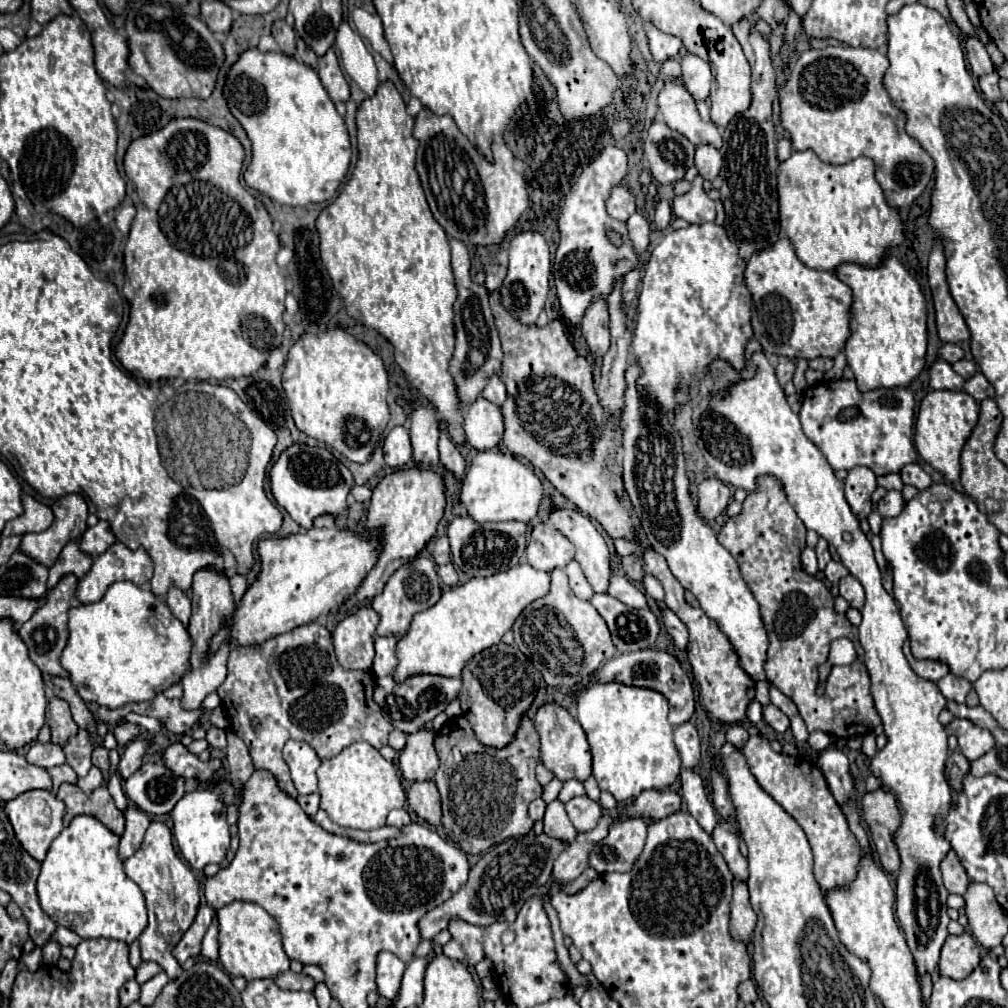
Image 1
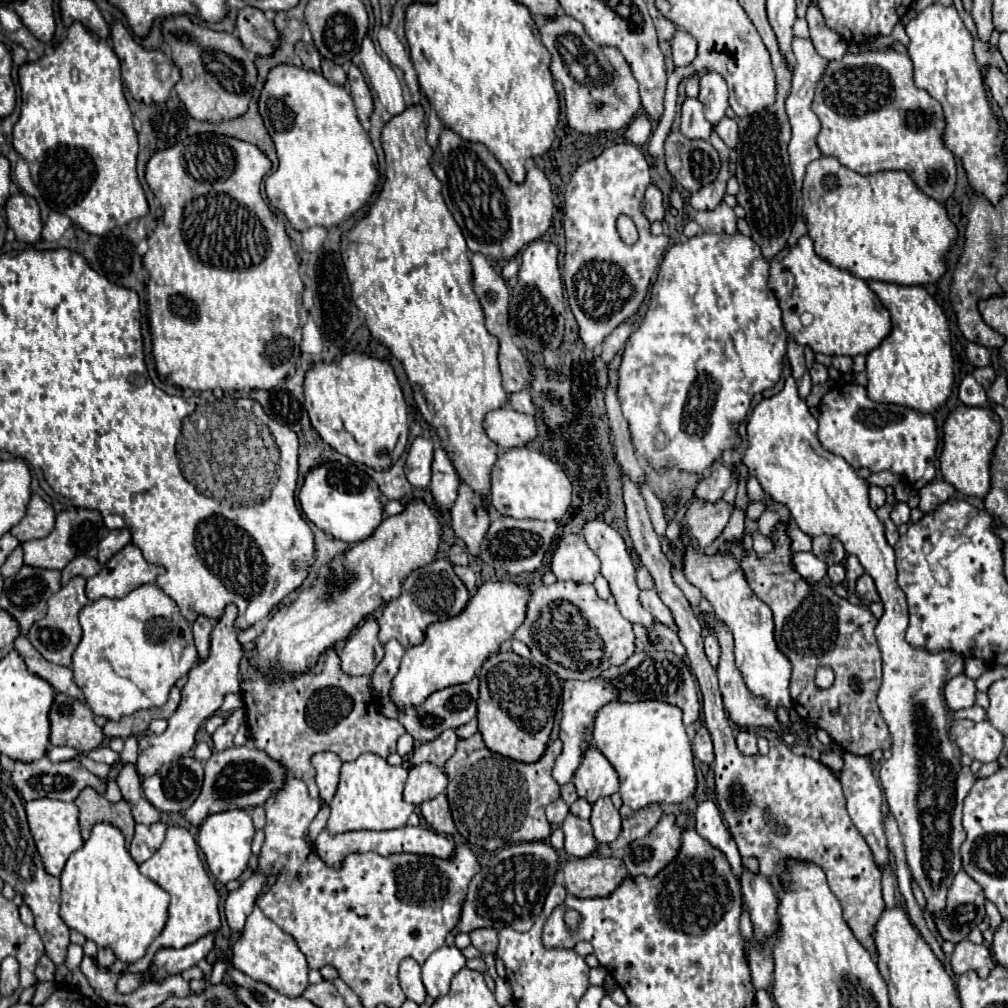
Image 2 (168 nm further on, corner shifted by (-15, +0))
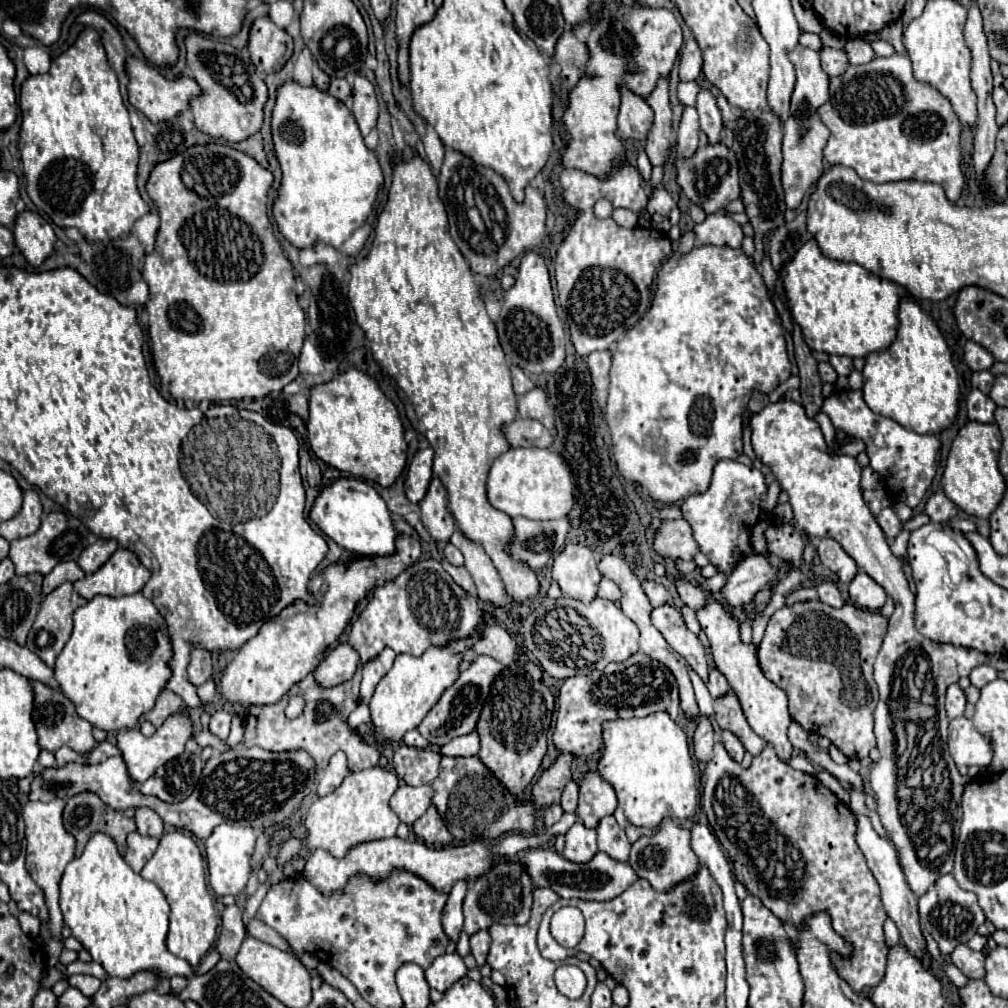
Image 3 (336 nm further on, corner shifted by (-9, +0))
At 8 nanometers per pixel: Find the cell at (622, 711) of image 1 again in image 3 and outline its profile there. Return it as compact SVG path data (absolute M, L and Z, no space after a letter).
M666 712L606 722L598 774L612 784L628 822L638 828L658 830L662 820L692 818L698 808L696 772L688 750L688 738Z

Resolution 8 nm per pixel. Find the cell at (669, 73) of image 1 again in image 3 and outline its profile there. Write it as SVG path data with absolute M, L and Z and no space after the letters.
M680 82L680 84L678 84L678 100L680 100L684 106L694 106L698 92L700 92L698 82Z

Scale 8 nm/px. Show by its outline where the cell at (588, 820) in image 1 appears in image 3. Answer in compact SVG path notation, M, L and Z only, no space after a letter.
M614 816L602 818L596 832L598 832L598 850L600 852L606 852L614 860L628 862L630 842L628 842L624 830L616 824Z

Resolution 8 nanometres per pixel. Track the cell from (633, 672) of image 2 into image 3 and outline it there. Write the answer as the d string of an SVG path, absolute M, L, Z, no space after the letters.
M638 652L626 662L620 664L608 664L604 670L594 670L588 676L572 676L566 678L558 692L558 714L556 714L556 728L552 734L554 746L558 752L570 752L574 758L586 758L602 748L602 724L614 718L638 718L648 716L654 712L668 712L672 720L680 714L680 702L678 702L678 684L672 676L672 672L662 666L660 662L652 660L650 656Z

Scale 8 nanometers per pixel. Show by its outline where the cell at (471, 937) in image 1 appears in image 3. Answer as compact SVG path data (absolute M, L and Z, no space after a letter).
M480 930L474 936L470 936L470 946L472 946L472 956L478 962L478 968L482 968L486 962L486 956L488 956L488 948L490 948L488 930Z

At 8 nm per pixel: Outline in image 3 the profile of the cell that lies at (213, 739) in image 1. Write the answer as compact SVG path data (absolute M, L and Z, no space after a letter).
M224 710L214 712L210 718L210 732L216 734L218 738L226 740L228 732L230 732L230 722L232 722L232 716L228 712L224 712Z

